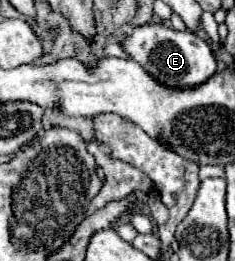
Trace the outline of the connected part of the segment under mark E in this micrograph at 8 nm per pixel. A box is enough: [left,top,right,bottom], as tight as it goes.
[121,23,217,89]

